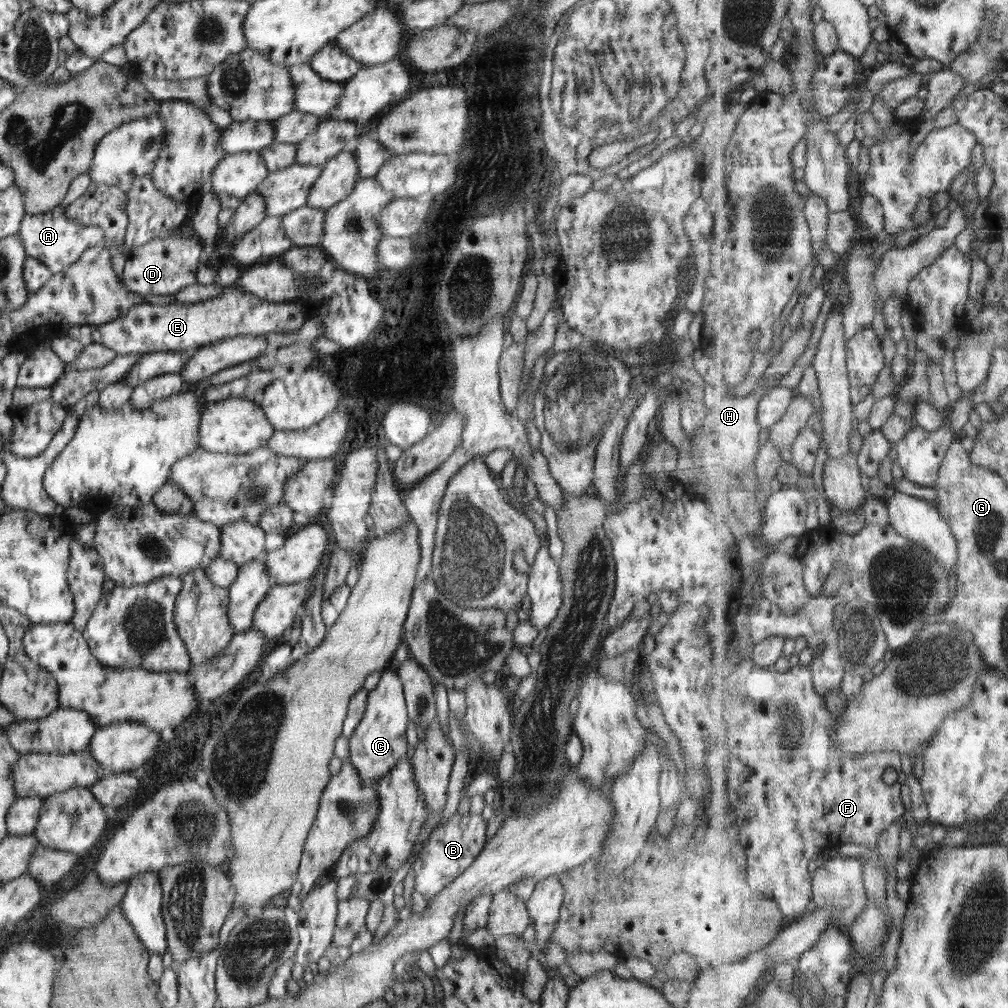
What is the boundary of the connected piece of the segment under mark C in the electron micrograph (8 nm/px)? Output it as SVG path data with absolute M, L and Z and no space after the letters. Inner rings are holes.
M383 670L379 683L367 694L367 707L362 721L349 738L350 757L347 760L356 767L362 786L378 782L388 775L402 759L406 759L410 751L406 737L408 720L402 681L396 672Z

